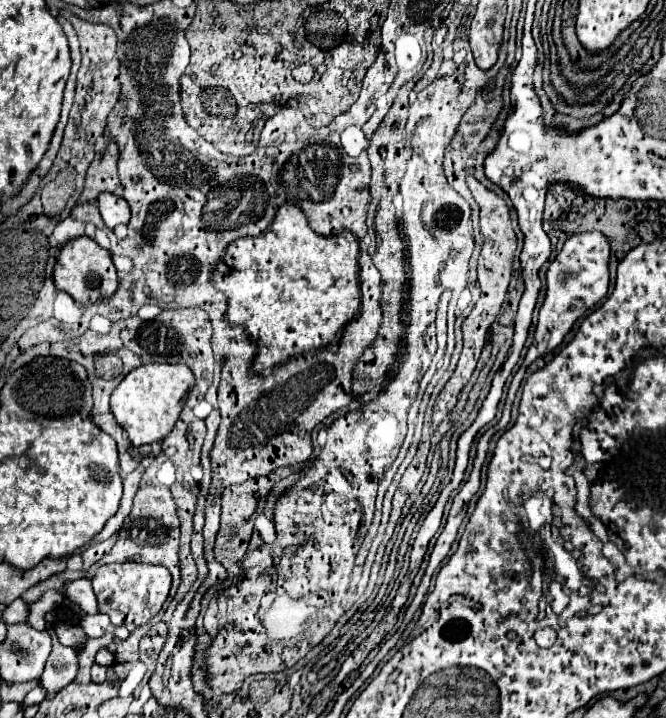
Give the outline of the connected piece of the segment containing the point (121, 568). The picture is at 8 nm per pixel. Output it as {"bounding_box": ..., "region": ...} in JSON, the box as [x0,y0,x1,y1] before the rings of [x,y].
{"bounding_box":[93,562,171,628],"region":[[[125,562],[125,564],[105,564],[97,570],[93,576],[93,590],[99,602],[99,612],[107,614],[111,618],[113,626],[127,626],[127,628],[137,628],[141,624],[147,624],[163,606],[165,598],[169,596],[171,588],[171,574],[165,570],[165,566],[155,566],[155,564],[143,564],[143,562]]]}

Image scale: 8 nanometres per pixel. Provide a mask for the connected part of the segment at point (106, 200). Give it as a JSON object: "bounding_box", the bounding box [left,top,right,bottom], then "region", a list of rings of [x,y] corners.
{"bounding_box":[97,192,131,228],"region":[[[101,192],[97,196],[97,206],[107,228],[115,228],[117,224],[127,224],[131,218],[127,202],[111,192]]]}

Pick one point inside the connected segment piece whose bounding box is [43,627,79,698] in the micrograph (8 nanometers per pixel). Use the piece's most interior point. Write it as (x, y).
(62, 664)

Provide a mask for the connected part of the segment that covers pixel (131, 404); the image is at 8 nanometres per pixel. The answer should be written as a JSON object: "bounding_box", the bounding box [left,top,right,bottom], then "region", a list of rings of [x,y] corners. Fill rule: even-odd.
{"bounding_box":[111,364,195,446],"region":[[[145,364],[131,370],[111,394],[111,412],[129,434],[133,446],[161,442],[175,426],[185,404],[185,394],[193,388],[195,378],[185,364]]]}

